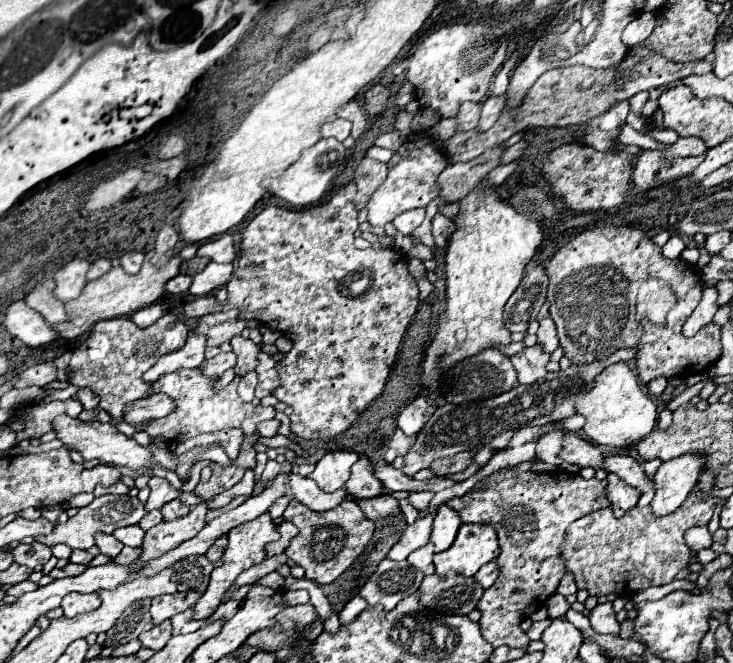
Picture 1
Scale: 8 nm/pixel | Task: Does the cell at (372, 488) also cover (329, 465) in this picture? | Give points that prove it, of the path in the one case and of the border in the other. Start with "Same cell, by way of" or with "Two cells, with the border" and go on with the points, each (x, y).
Two cells, with the border (344, 487), (344, 484), (346, 484), (346, 482), (348, 482), (348, 480), (350, 479), (352, 466), (359, 460), (360, 456)

